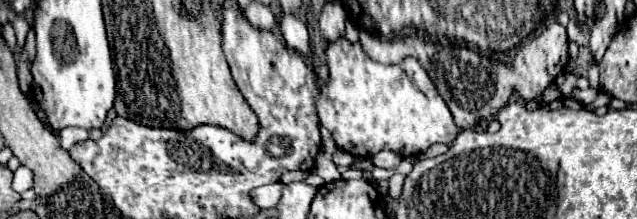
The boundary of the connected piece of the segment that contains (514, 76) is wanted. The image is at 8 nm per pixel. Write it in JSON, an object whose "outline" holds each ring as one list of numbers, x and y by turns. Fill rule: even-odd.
{"outline":[[556,21,536,37,518,45,512,67,468,47,444,49,442,45,426,43,416,37,380,41,370,33,360,31,360,45,370,59,380,63,400,63,404,57,414,53,450,107,456,125,462,129,474,127,480,119,490,119,494,113,498,113,508,103,512,91,516,91,526,101,532,101,536,95,544,93,544,89,556,81,558,73,564,73,564,55,568,55,566,29]]}

